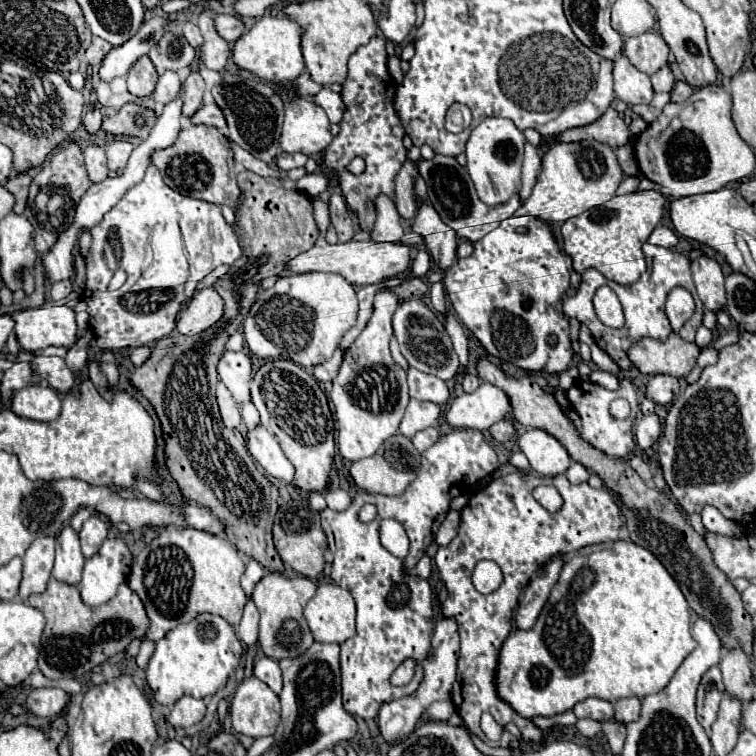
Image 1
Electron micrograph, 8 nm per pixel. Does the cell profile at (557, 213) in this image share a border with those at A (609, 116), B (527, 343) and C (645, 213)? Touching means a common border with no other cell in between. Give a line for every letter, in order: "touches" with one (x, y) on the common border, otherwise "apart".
A: touches (588, 139)
B: touches (535, 217)
C: touches (586, 210)

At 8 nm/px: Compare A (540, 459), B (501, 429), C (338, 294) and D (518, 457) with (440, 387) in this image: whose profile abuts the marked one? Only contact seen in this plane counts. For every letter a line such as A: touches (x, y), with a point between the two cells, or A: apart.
A: apart
B: apart
C: apart
D: apart

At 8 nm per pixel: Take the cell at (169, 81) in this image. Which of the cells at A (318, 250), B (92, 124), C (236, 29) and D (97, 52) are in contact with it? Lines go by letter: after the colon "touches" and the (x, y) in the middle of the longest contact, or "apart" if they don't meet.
A: apart
B: apart
C: apart
D: apart

